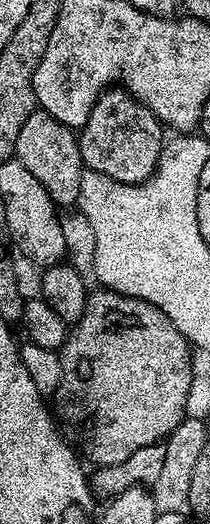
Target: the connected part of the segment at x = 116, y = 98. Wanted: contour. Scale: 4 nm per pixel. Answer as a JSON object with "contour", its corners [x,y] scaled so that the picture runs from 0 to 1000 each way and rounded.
{"contour":[[[519,168],[448,198],[410,237],[376,242],[371,269],[381,303],[414,323],[638,355],[690,347],[743,326],[790,269],[790,248],[733,214],[714,214],[714,206],[676,200],[633,179],[586,168]]]}

